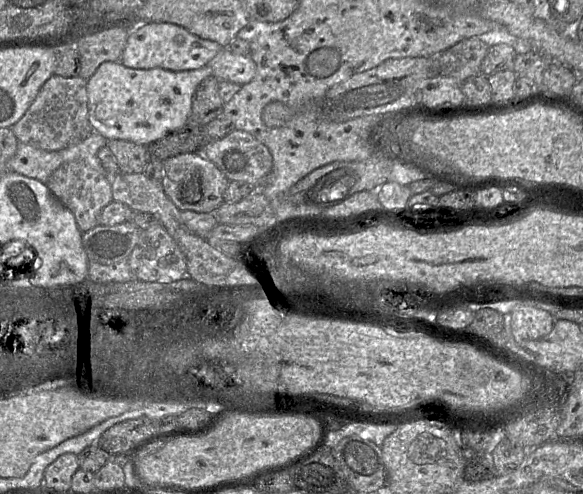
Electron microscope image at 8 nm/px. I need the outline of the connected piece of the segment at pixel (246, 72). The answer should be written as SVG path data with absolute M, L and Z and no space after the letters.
M222 49L209 63L212 76L218 81L227 81L245 85L252 81L256 74L256 65L252 58L235 55L228 49Z

